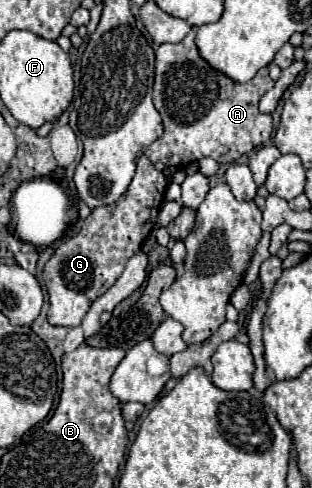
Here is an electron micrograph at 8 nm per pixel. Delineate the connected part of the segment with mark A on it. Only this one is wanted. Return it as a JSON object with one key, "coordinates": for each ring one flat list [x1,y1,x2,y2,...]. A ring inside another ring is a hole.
{"coordinates":[[192,27,192,31,184,37,184,41,180,43,164,43,158,47,156,51,156,77,154,77,154,105,164,121,164,135,160,139,156,139,146,151,144,155,156,163,162,161,168,167,186,167,192,161,198,161,202,157,212,157,214,161,222,163,222,165,230,165,238,159,242,159,244,155,248,155,250,151,254,151,256,147,264,145,272,131,272,115,268,113,260,113,258,111,258,101,260,97,274,87,274,81,268,77,268,69,260,69,256,73,254,79,246,81,246,83,236,83,232,81,228,75,220,73,218,69,210,67,206,63,206,59,202,59,198,47,196,47,196,31,198,27]]}

